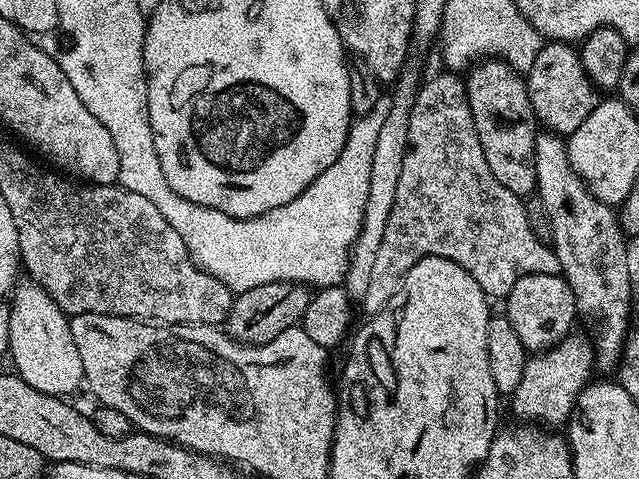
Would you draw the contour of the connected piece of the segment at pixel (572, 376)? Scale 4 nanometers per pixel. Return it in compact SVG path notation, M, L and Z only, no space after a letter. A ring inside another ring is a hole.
M568 334L554 348L532 353L523 366L519 386L511 394L514 414L522 416L525 422L564 421L577 403L577 395L590 383L589 371L594 371L594 368L593 342L588 335Z

